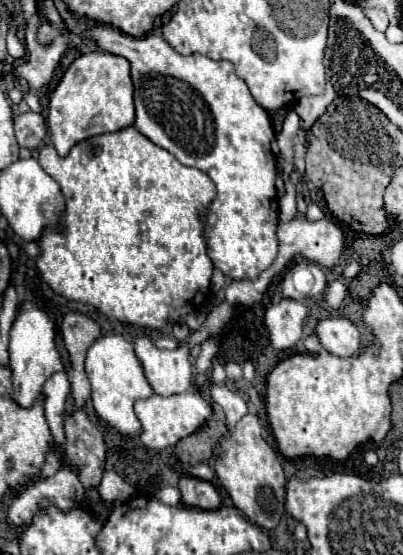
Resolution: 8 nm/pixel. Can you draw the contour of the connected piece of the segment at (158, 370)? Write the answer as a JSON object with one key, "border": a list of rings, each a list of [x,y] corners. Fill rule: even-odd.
{"border":[[[140,335],[134,347],[138,359],[144,365],[146,379],[156,395],[170,397],[186,393],[192,387],[192,365],[188,361],[188,345],[180,345],[174,351],[156,349],[146,335]]]}

